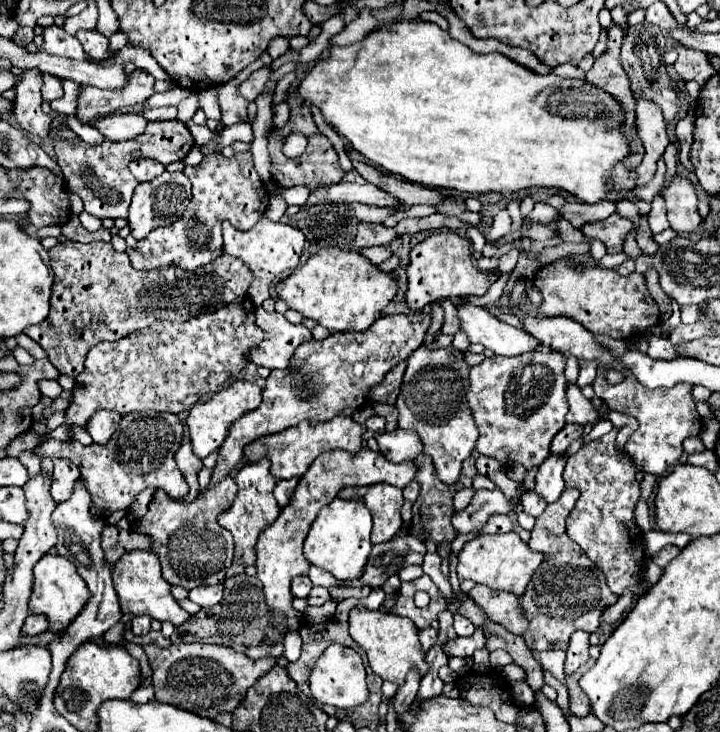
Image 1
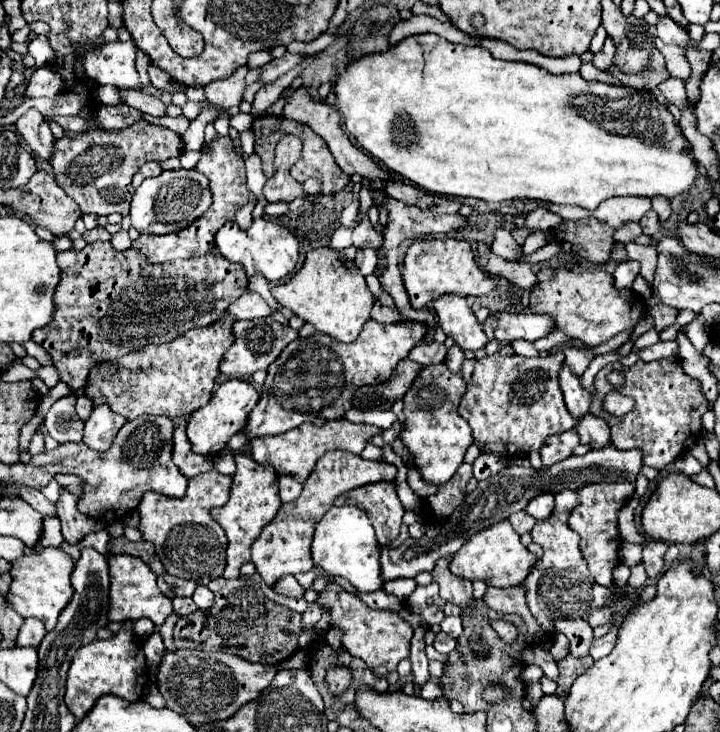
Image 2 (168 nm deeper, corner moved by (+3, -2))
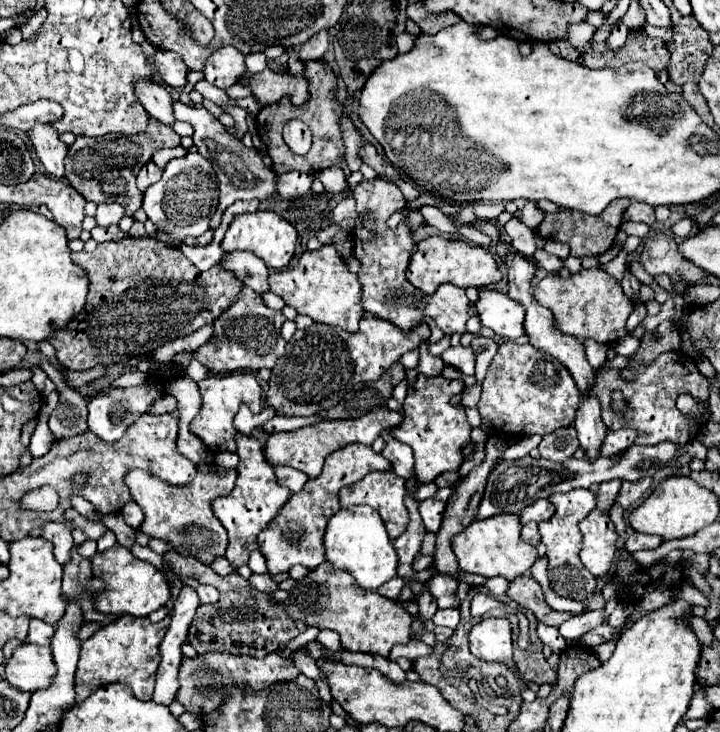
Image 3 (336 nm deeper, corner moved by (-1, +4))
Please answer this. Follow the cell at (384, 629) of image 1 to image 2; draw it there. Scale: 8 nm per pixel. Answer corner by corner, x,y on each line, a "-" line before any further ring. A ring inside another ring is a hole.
329,583
327,589
319,593
317,601
321,603
321,607
331,609
331,625
343,629
343,647
351,655
361,657
375,677
387,677
397,669
399,661
409,657
409,643
413,637
413,629
395,611
369,609
357,595
345,591
337,583

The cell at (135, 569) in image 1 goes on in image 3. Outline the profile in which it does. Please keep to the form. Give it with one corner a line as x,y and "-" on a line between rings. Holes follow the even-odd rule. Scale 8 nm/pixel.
115,545
103,553
95,553
91,557
91,569
93,569
93,577
99,577
105,581
103,593
95,597
95,609
105,615
127,613
135,617
147,617
149,613
163,607
171,597
165,575
151,563
133,557
133,553
121,545

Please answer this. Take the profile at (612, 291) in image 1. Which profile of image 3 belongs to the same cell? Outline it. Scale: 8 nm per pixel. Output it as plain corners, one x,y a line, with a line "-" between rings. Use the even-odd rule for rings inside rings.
585,269
569,279
547,275
535,289
535,299
553,311
555,329
579,341
593,339
599,343
615,343
627,335
625,323
633,311
633,301
627,301
621,285
603,269

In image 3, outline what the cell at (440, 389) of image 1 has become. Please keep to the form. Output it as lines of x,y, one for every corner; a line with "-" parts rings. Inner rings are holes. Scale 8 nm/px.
417,375
415,383
409,387
407,397
403,401
405,419
397,425
391,435
409,445
415,455
415,475
419,483
433,483
445,471
455,471
463,463
461,445
469,439
471,425
467,423
465,409
453,407
451,397
459,395
465,389
463,381
449,381
445,377
425,377

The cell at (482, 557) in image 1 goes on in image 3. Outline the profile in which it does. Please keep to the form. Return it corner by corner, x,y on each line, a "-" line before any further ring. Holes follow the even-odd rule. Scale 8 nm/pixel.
509,513
487,517
487,519
475,519
463,533
459,533
459,537
451,539
451,547
457,555
461,571
477,573
483,577
501,575
509,581
513,581
519,575
525,575
537,559
535,547
527,545
521,539
519,515
509,515

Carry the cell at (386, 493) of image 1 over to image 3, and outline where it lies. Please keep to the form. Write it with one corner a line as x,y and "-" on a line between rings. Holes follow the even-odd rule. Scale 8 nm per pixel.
373,471
359,483
345,487
339,493
341,507
369,505
377,509
391,539
403,535
409,523
409,513
403,503
403,497
405,497
405,481
393,471
385,473

